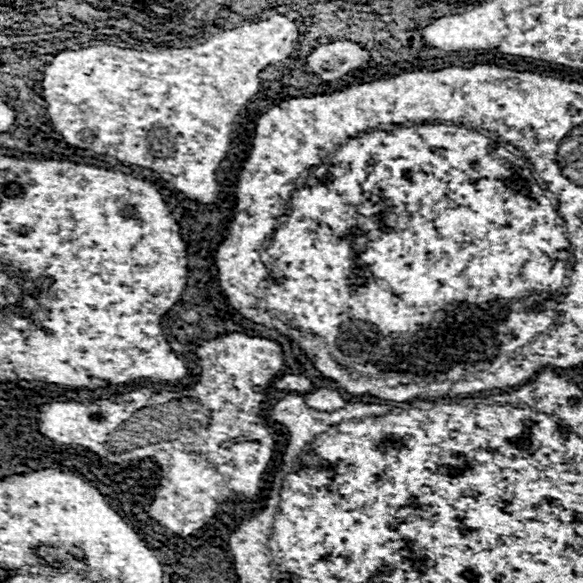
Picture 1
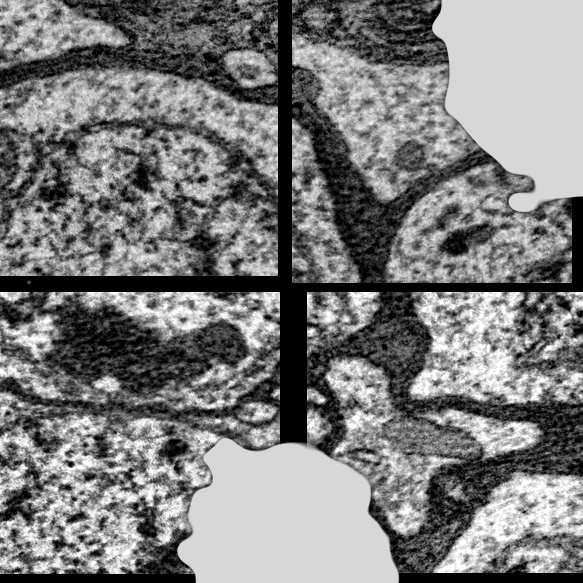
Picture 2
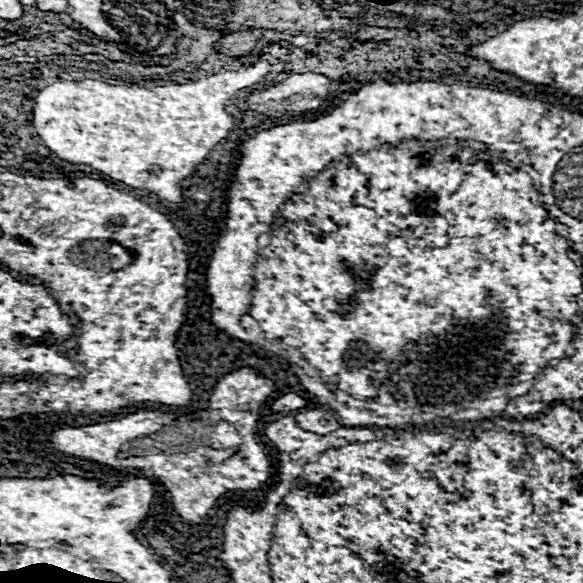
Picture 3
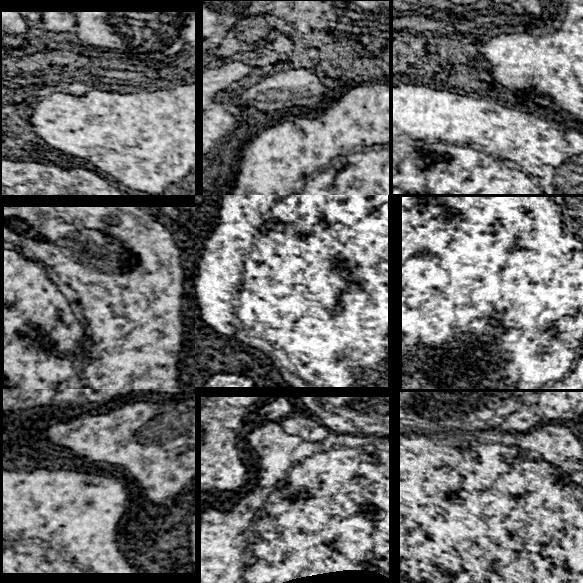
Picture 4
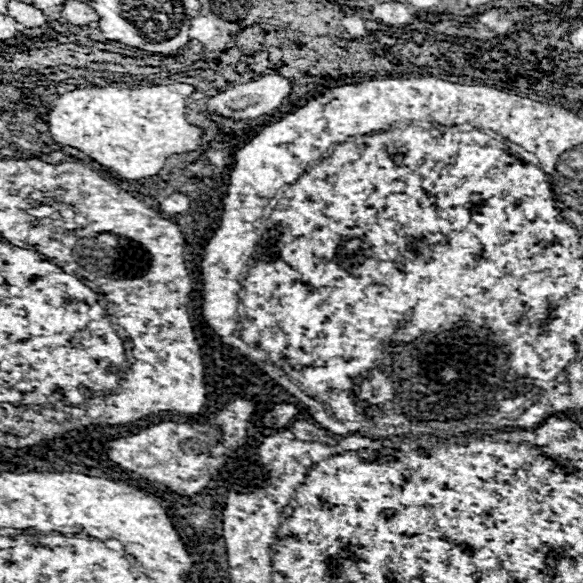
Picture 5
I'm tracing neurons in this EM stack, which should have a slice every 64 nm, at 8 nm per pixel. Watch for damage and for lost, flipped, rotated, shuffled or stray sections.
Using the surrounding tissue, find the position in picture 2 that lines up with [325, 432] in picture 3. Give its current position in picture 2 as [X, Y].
[251, 426]

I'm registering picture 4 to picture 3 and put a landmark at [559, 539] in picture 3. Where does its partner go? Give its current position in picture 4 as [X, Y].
[552, 542]

